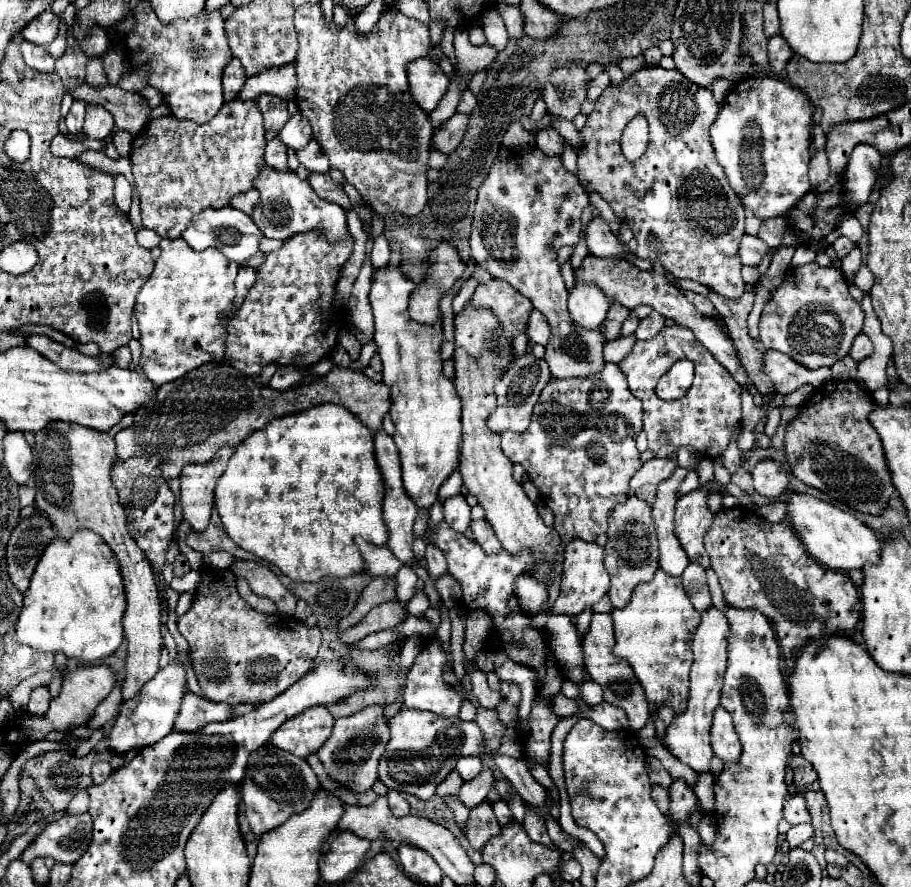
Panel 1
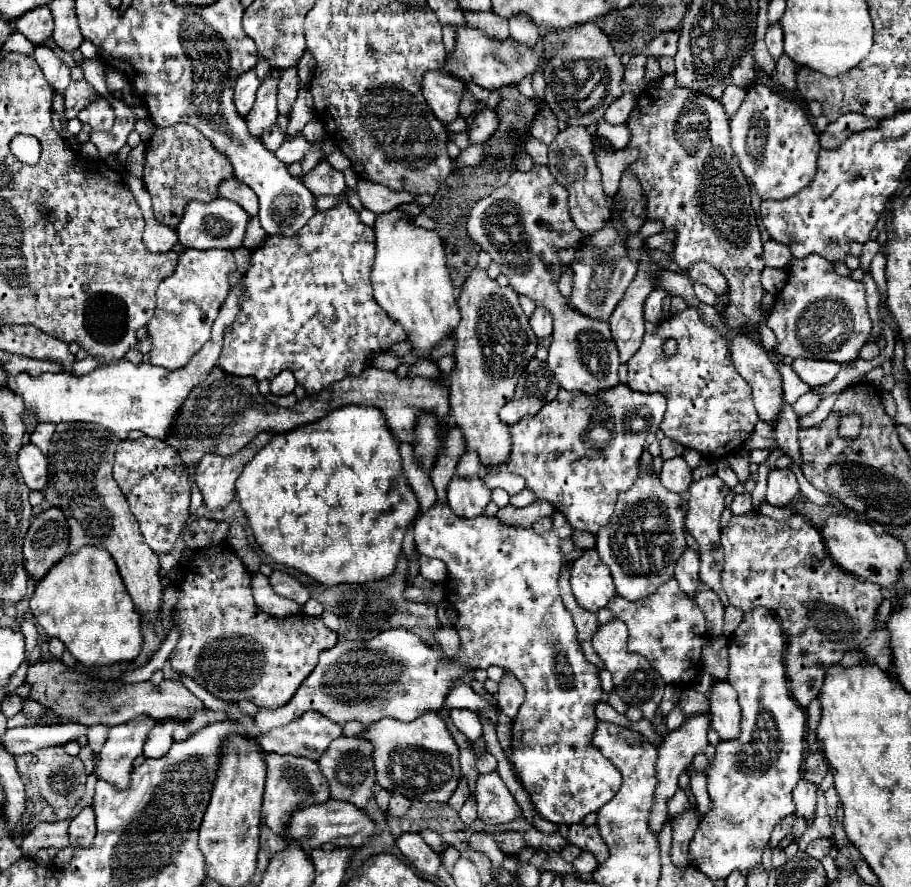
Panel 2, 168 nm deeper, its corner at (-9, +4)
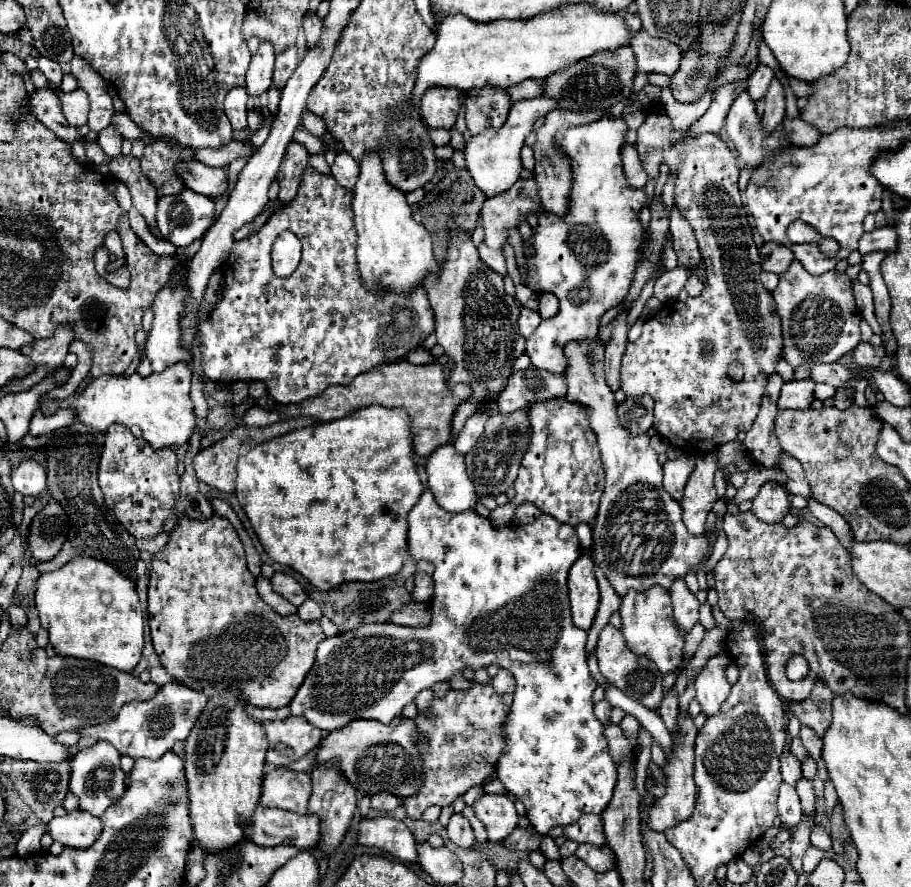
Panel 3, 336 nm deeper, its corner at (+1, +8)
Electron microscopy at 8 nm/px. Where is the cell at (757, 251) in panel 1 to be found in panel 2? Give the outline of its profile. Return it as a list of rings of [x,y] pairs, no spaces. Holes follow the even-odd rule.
[[[768,241],[768,243],[764,243],[764,261],[766,261],[766,267],[786,269],[788,263],[792,261],[792,253],[790,253],[790,249],[786,249],[786,245]]]

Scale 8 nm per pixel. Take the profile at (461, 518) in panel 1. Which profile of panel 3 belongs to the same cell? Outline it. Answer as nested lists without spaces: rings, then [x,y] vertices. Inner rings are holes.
[[[452,445],[438,447],[424,461],[424,467],[428,473],[428,487],[444,511],[462,513],[476,507],[480,497],[466,473],[464,457],[456,453]]]

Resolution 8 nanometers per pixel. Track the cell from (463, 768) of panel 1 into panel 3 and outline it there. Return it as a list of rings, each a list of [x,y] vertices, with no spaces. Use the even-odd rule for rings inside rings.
[[[482,793],[474,805],[474,815],[484,823],[488,839],[494,843],[504,841],[518,823],[518,813],[514,803],[506,795],[496,793]]]

